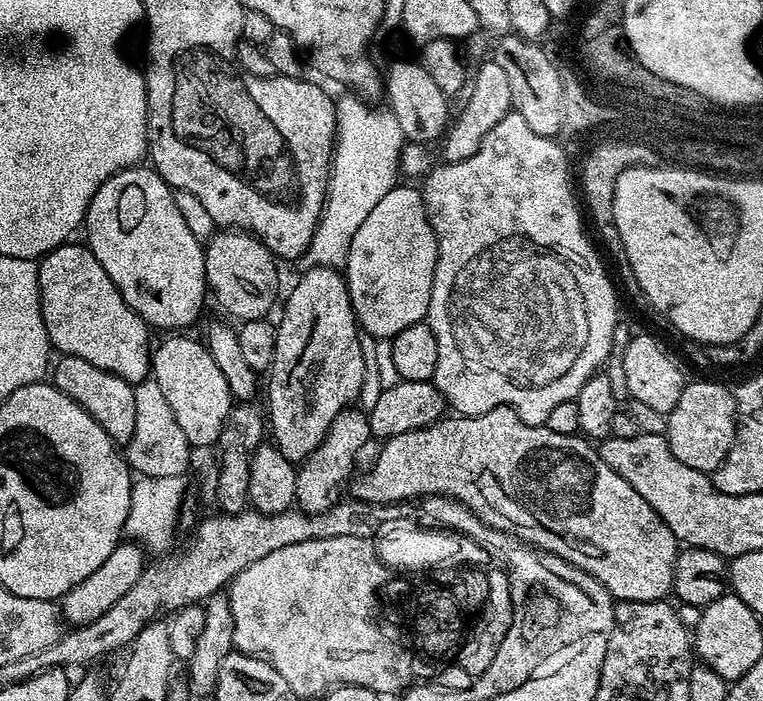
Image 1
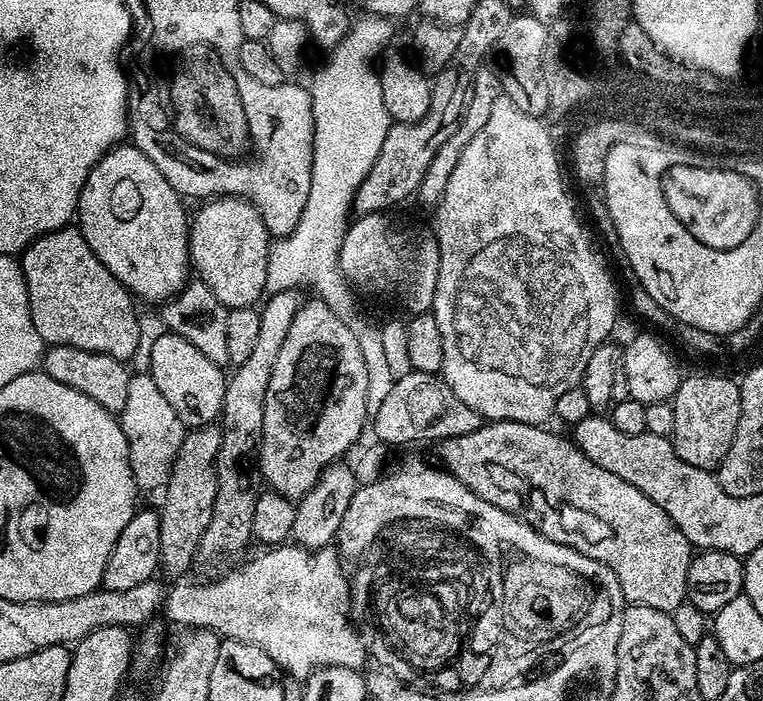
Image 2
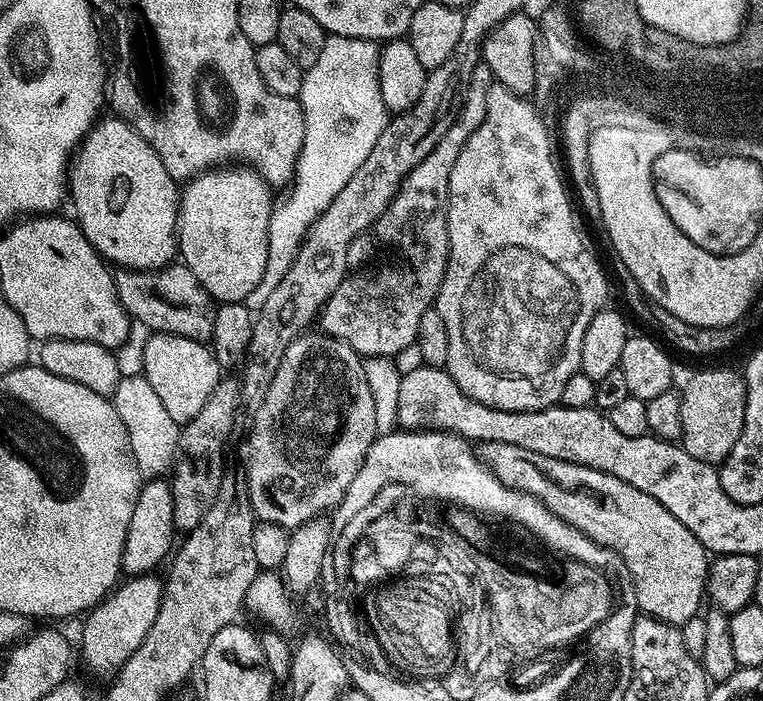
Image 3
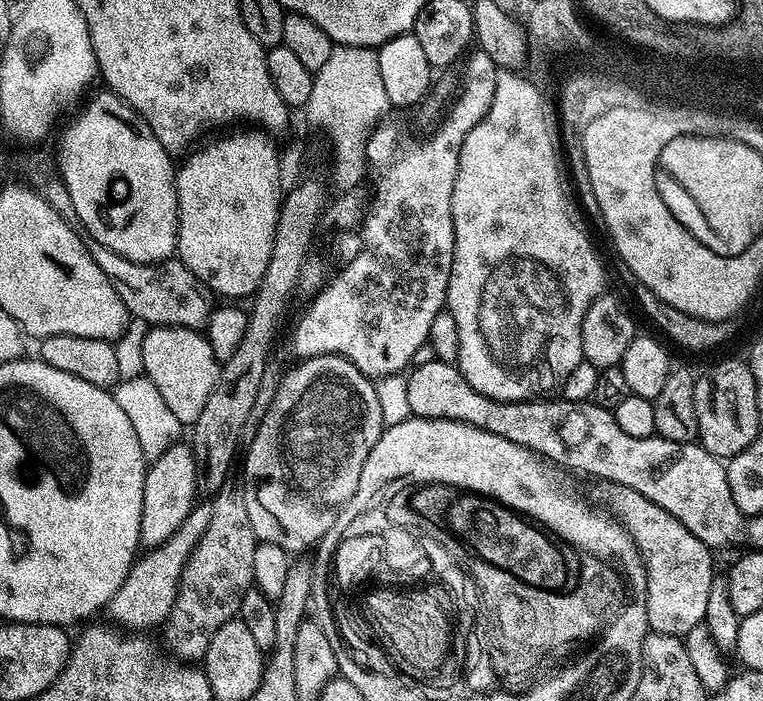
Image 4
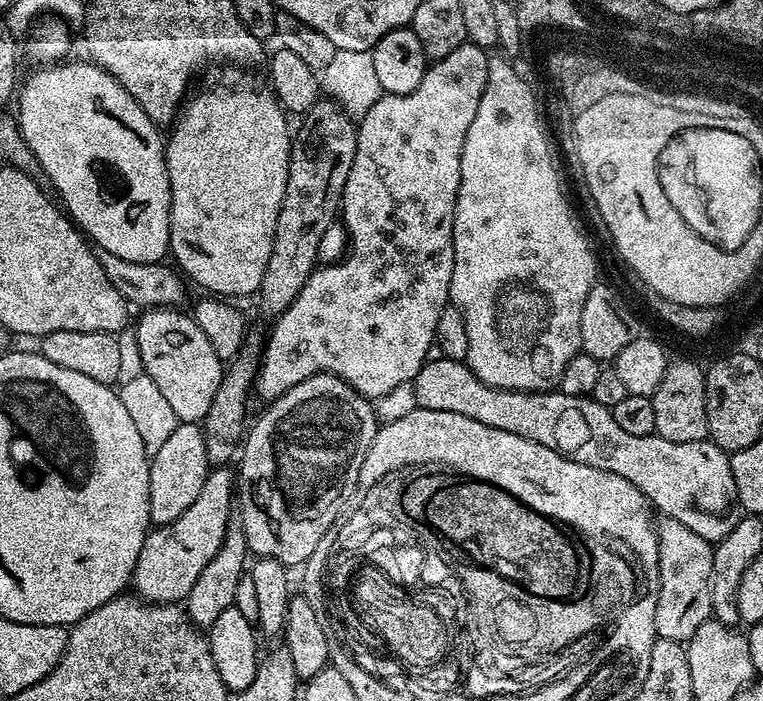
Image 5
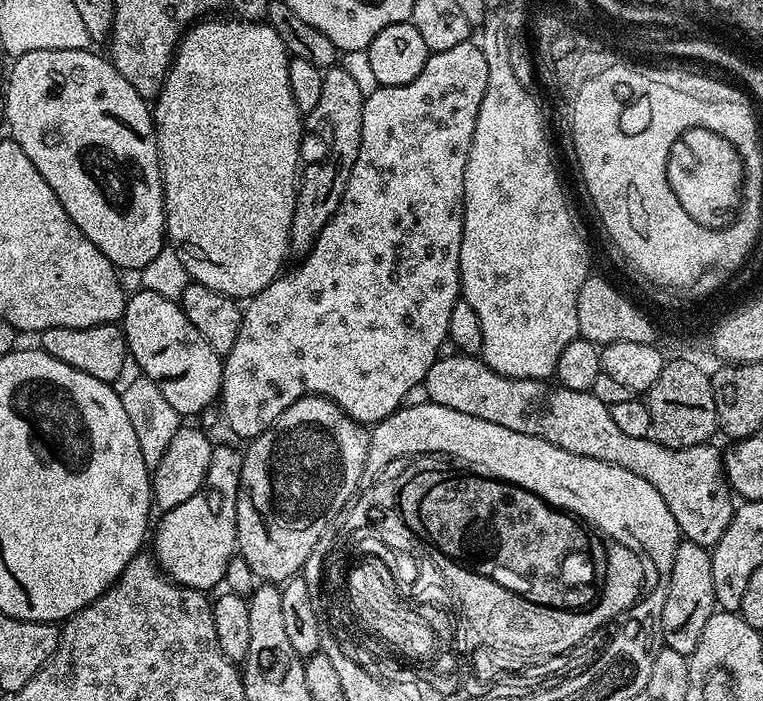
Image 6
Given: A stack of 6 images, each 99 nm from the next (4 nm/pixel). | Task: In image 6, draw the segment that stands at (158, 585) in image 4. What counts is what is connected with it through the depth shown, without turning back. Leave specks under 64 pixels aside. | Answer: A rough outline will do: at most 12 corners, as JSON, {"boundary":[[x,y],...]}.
{"boundary":[[217,443],[194,498],[150,548],[176,584],[211,593],[236,547],[241,449]]}

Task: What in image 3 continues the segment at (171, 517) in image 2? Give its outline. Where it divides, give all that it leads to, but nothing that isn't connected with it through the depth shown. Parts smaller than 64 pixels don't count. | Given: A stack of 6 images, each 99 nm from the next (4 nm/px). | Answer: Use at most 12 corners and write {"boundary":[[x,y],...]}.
{"boundary":[[222,378],[181,427],[172,522],[196,529],[217,497],[238,421],[239,379]]}

